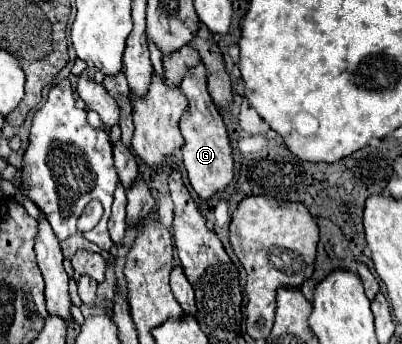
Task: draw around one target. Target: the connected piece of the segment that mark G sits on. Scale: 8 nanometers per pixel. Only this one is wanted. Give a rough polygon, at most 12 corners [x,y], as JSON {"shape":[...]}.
{"shape":[[199,63],[179,85],[191,187],[203,201],[233,179],[225,123]]}

